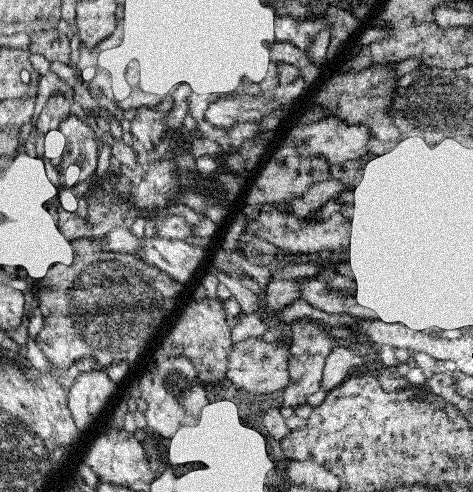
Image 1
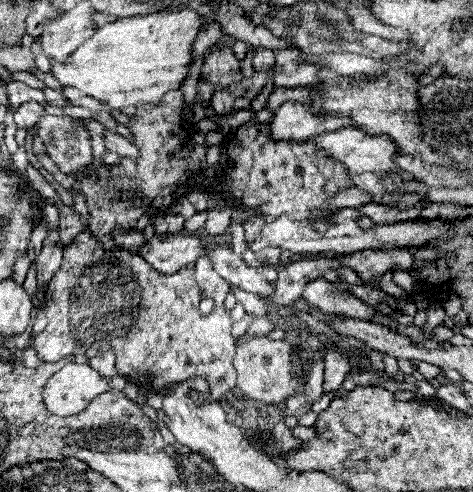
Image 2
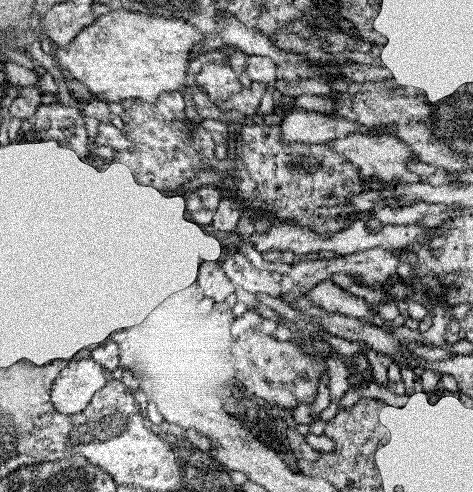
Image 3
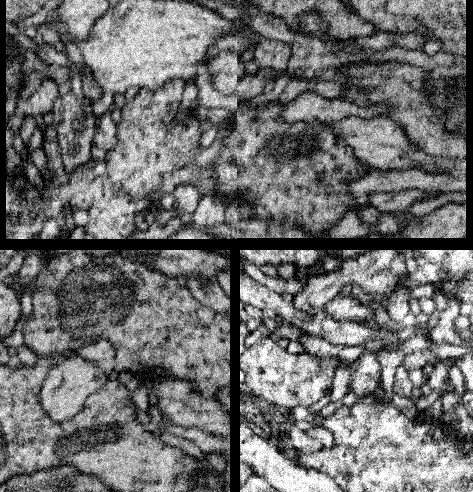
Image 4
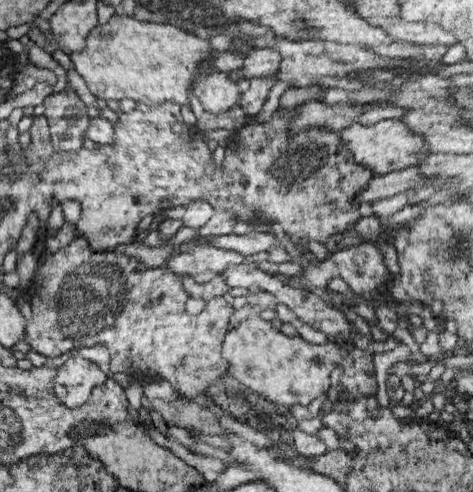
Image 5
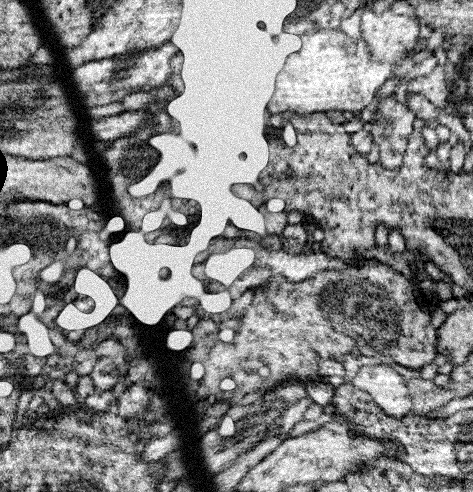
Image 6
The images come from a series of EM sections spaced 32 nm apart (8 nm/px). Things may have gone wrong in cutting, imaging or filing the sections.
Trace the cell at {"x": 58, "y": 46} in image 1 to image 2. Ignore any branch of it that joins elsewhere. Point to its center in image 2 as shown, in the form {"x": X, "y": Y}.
{"x": 13, "y": 59}

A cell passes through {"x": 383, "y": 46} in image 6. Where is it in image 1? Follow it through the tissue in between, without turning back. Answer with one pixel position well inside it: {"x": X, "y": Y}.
{"x": 95, "y": 20}

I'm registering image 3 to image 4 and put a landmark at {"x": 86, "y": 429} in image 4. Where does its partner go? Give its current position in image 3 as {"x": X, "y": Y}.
{"x": 93, "y": 422}

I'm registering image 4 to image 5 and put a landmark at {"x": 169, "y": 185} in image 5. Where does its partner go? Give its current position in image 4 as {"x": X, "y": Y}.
{"x": 154, "y": 176}

